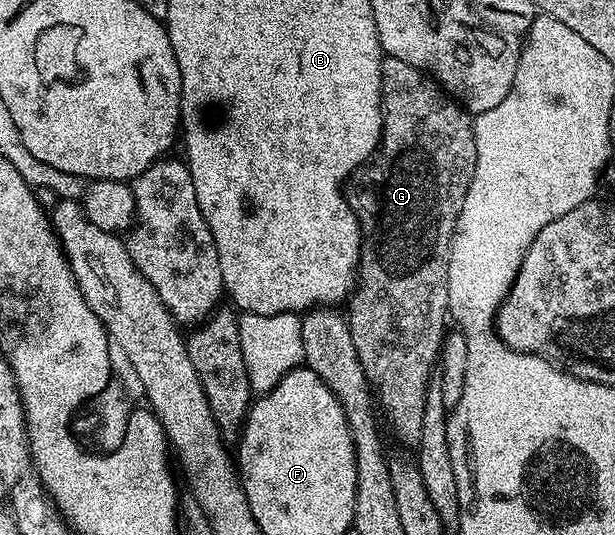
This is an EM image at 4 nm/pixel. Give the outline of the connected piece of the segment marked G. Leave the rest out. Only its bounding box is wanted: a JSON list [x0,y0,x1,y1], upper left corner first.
[343,55,477,445]

